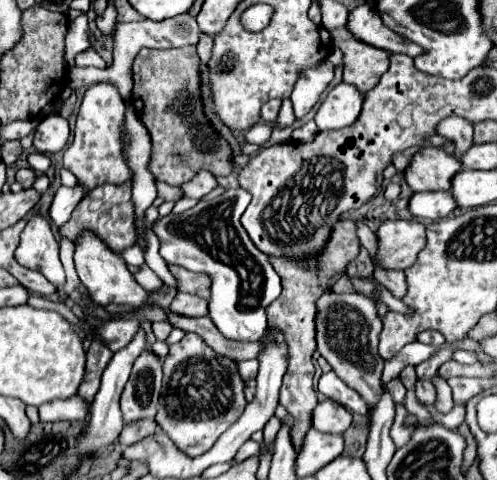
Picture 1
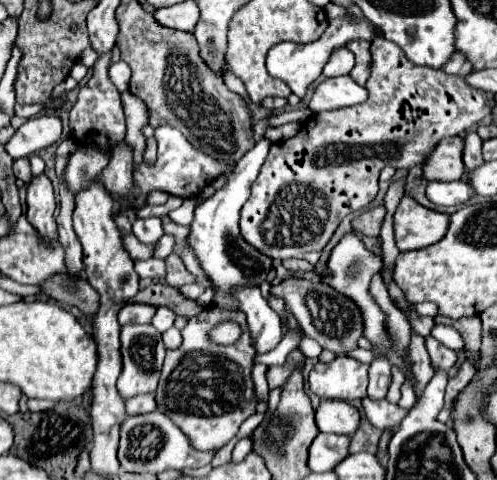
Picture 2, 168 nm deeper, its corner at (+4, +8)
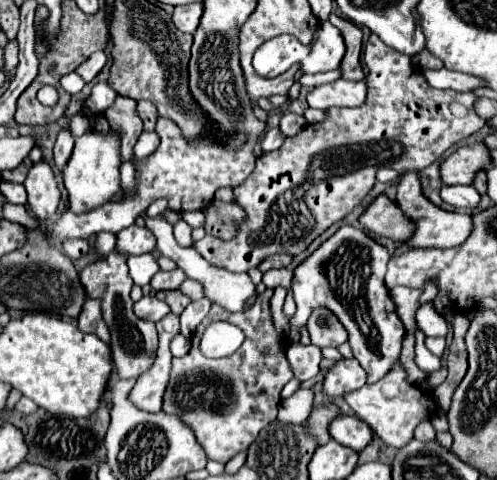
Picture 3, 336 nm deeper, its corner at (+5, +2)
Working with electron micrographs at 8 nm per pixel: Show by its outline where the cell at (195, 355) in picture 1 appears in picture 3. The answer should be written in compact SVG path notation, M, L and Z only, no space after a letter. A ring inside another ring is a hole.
M266 288L262 294L258 294L254 306L248 312L230 314L228 310L222 310L222 306L212 306L210 314L196 328L196 332L192 336L192 350L186 356L182 356L180 360L172 360L170 384L168 384L166 394L164 394L162 410L166 410L168 414L174 414L174 416L180 416L186 424L190 424L194 428L196 438L202 444L202 448L204 448L204 452L206 452L206 456L210 460L226 464L238 452L248 450L250 442L254 442L254 438L260 434L260 430L276 420L278 404L280 404L280 392L288 384L288 380L292 378L292 368L290 368L290 364L286 360L288 338L280 336L276 332L274 324L272 324L272 312L270 312L270 298L272 298L272 294L274 294L274 290ZM220 320L236 324L244 332L246 338L244 338L244 344L232 356L212 360L212 358L202 356L202 352L200 352L200 338L202 338L202 332L204 332L204 328L208 324L220 322Z

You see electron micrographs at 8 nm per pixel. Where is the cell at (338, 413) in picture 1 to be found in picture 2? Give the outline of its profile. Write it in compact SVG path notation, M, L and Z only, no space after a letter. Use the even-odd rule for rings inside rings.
M323 400L315 412L321 432L351 436L359 428L359 410L341 400Z

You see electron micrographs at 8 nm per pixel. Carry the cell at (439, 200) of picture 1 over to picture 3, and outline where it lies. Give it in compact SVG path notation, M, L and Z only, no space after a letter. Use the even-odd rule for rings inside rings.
M442 186L440 196L456 208L476 208L480 202L480 194L474 186Z

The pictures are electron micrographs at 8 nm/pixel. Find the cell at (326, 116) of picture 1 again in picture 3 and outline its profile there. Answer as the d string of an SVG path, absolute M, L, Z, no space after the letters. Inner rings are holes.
M338 78L336 82L324 84L314 88L308 94L308 104L312 108L320 108L320 110L328 110L332 106L362 106L366 100L366 80L344 80Z

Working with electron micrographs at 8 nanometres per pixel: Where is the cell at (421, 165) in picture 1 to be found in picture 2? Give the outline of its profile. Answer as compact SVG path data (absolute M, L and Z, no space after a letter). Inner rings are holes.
M461 136L443 138L435 146L431 158L423 162L423 178L425 180L445 180L445 182L459 180L465 172L461 152L463 152Z

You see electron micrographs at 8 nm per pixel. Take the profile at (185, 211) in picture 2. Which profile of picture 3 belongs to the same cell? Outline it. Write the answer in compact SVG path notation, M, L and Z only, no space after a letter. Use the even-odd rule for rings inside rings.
M184 220L174 224L174 238L180 246L192 246L192 228L186 226Z

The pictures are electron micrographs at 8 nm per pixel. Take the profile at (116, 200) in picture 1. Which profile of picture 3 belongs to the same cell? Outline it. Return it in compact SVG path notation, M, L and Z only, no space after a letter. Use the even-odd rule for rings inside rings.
M118 96L114 104L104 112L110 128L120 130L120 156L122 160L132 158L134 142L138 140L142 128L142 118L136 112L136 102L126 96Z

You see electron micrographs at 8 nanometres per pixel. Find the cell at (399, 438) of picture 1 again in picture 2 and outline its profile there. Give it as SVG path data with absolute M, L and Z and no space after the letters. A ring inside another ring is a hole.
M363 398L363 408L365 408L365 414L367 414L367 420L379 430L397 428L399 422L407 414L407 410L401 410L397 404L391 404L389 400Z

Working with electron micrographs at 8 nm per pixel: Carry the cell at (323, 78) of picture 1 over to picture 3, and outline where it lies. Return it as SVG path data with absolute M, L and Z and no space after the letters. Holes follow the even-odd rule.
M322 22L314 34L314 40L308 48L308 56L304 62L306 74L318 74L336 70L344 56L344 40L338 28L334 28L330 22Z

